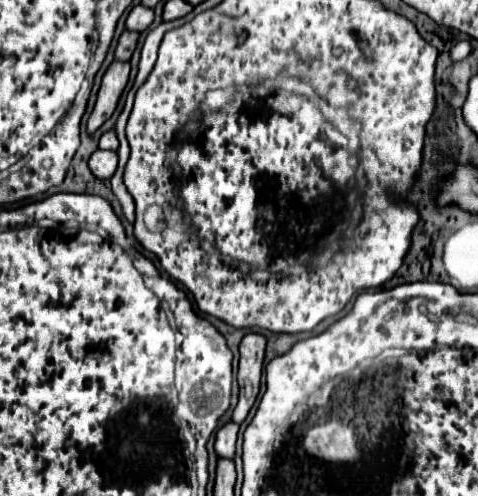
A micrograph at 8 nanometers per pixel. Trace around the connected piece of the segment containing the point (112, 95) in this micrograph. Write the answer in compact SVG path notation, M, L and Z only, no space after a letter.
M113 62L107 72L103 74L103 82L97 94L95 108L87 120L87 132L95 132L105 120L111 118L111 114L117 108L119 96L129 80L129 62Z

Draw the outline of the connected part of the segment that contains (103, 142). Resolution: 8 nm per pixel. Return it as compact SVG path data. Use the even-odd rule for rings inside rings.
M113 130L105 132L105 134L99 138L99 148L101 148L101 150L117 150L117 146L119 146L119 142L117 142L117 136L115 136Z

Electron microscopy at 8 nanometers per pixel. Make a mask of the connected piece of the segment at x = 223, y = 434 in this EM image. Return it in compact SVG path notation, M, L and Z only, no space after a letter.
M227 422L227 424L217 432L215 452L217 452L219 458L229 458L229 460L233 460L233 456L235 456L237 432L239 432L239 426L237 426L235 422Z

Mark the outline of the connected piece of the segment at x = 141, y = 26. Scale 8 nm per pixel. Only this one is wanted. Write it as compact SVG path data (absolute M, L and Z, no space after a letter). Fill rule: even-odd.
M135 6L129 12L125 28L131 30L131 32L143 32L143 30L147 30L151 26L151 22L153 22L153 10L143 8L143 6Z

